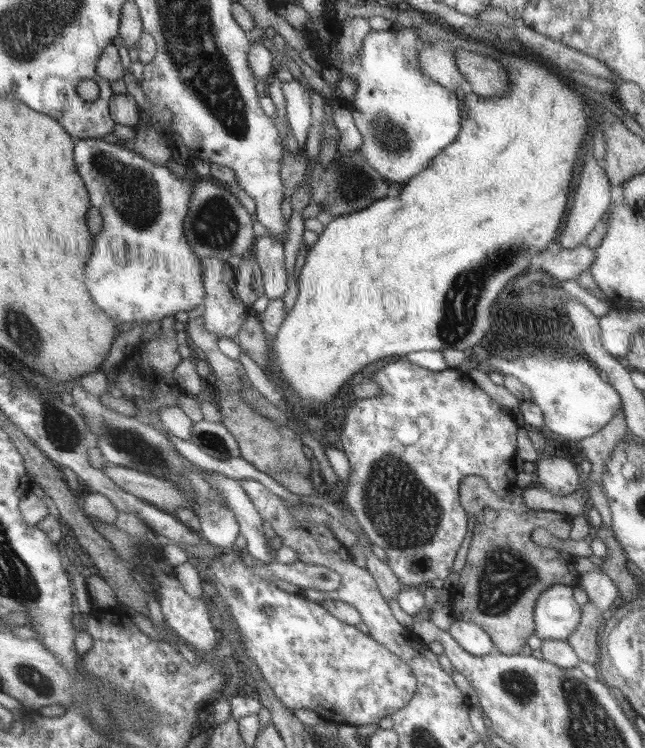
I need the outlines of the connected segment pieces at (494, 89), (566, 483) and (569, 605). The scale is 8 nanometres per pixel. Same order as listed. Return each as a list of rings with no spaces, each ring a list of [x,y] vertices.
[[[456,48],[456,65],[478,96],[496,98],[508,92],[508,68],[500,61],[480,52]]]
[[[556,456],[542,457],[536,464],[532,486],[562,496],[574,495],[578,491],[582,472],[570,460]]]
[[[556,584],[539,596],[534,611],[538,638],[567,640],[578,630],[580,604],[572,596],[572,587]]]

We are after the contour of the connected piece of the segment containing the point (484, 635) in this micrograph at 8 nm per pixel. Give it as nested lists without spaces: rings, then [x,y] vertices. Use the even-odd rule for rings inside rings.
[[[455,618],[449,632],[464,649],[474,656],[494,655],[499,651],[487,630],[471,621]]]

